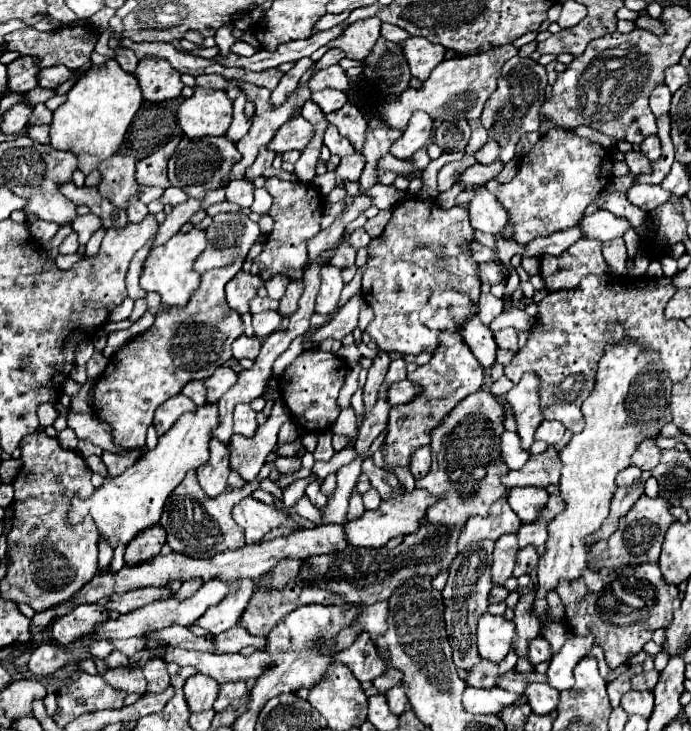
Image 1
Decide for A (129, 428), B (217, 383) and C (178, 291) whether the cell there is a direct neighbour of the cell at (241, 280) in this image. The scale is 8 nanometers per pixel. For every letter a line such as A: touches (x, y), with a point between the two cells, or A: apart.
A: touches (226, 296)
B: apart
C: apart

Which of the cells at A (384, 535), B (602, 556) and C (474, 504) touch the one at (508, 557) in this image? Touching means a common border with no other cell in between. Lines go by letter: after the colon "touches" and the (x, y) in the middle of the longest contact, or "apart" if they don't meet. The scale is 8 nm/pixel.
A: apart
B: apart
C: apart

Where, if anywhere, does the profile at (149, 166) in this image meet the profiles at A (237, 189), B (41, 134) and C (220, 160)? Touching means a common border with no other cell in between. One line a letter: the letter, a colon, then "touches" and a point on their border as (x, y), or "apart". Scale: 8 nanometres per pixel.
A: apart
B: apart
C: touches (168, 162)

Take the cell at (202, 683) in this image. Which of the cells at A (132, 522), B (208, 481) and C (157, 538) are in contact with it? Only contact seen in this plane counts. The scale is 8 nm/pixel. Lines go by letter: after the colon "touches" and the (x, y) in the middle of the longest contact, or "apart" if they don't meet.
A: apart
B: apart
C: apart

